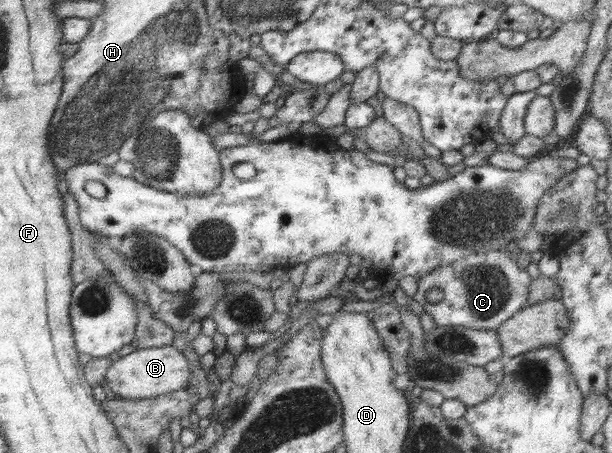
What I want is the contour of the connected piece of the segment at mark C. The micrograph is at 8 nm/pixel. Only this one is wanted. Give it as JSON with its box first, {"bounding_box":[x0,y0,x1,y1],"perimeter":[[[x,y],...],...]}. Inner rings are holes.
{"bounding_box":[414,250,533,330],"perimeter":[[[495,250],[485,254],[471,254],[437,268],[419,280],[414,299],[431,314],[438,326],[462,327],[472,330],[497,330],[519,312],[529,299],[533,280],[527,270],[519,268],[511,260],[507,250]],[[434,288],[443,290],[439,303],[431,302],[429,294]]]}

